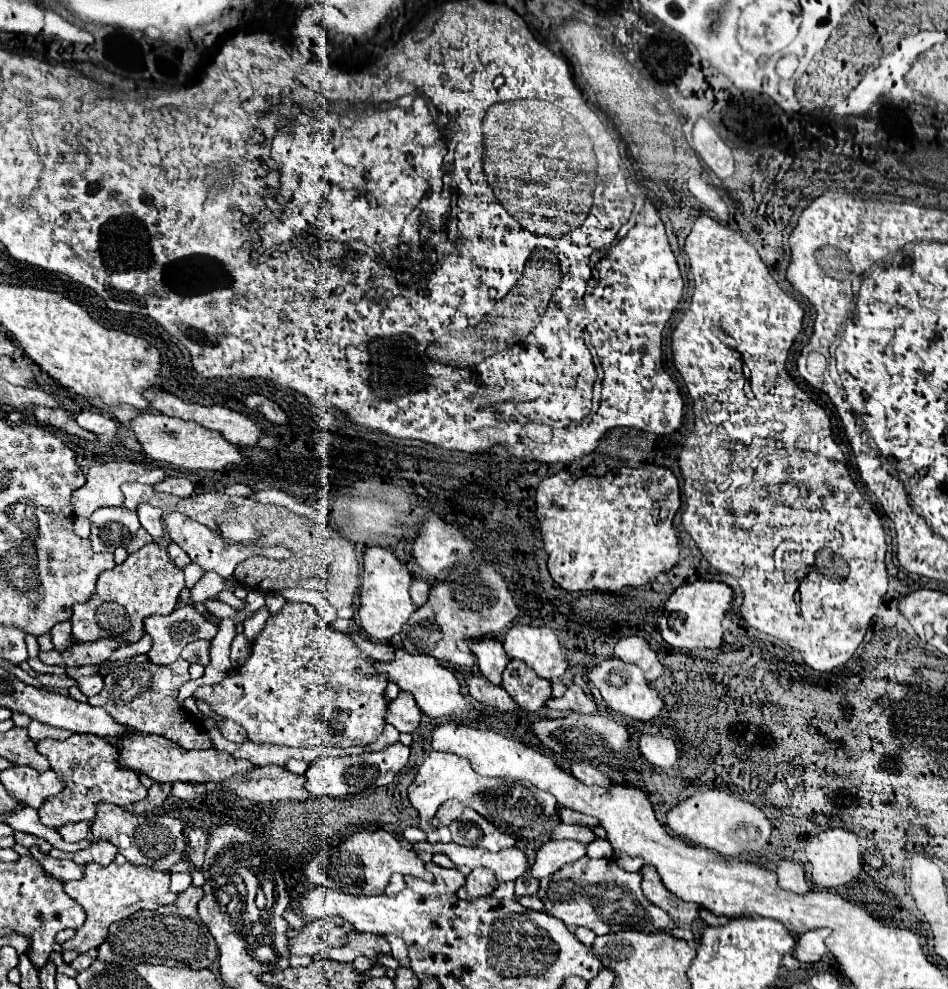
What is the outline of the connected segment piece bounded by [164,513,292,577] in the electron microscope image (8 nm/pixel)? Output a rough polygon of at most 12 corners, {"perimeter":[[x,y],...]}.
{"perimeter":[[182,513],[164,517],[192,563],[230,577],[252,555],[288,559],[286,547],[228,545]]}

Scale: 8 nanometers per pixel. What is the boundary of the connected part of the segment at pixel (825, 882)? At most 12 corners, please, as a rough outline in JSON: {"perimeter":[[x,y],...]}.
{"perimeter":[[826,829],[804,851],[818,889],[862,871],[858,837]]}

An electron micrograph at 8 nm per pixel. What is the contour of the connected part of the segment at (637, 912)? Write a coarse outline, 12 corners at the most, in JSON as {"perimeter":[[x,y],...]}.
{"perimeter":[[578,859],[540,879],[566,927],[666,931],[642,875]]}

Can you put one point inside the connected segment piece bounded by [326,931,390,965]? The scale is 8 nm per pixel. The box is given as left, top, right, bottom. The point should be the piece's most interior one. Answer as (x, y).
(370, 946)

